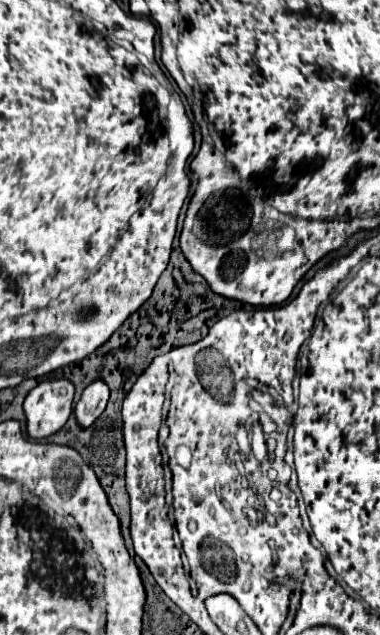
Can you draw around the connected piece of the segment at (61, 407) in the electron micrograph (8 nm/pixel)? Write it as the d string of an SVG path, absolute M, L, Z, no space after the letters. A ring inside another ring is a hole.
M66 378L44 380L24 400L30 438L48 438L60 430L72 414L74 384Z

